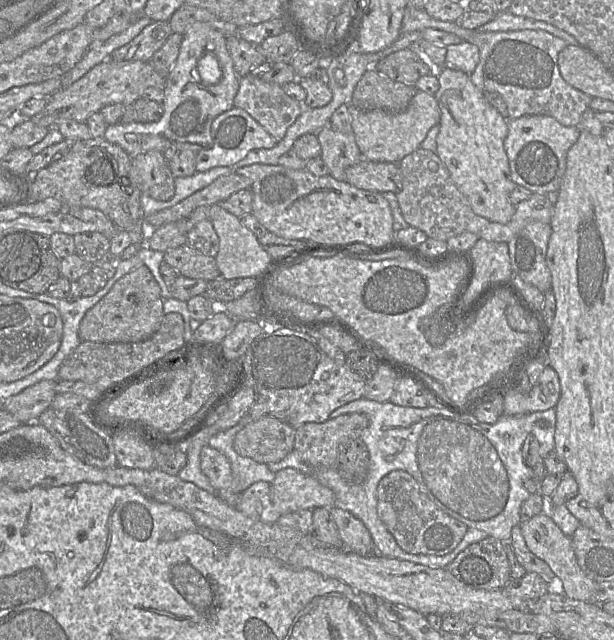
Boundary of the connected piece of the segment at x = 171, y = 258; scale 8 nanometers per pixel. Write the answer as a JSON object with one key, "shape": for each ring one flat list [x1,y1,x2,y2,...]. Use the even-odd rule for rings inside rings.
{"shape":[[187,243,165,251,163,261,185,277,206,281,221,277,215,257,204,255]]}

